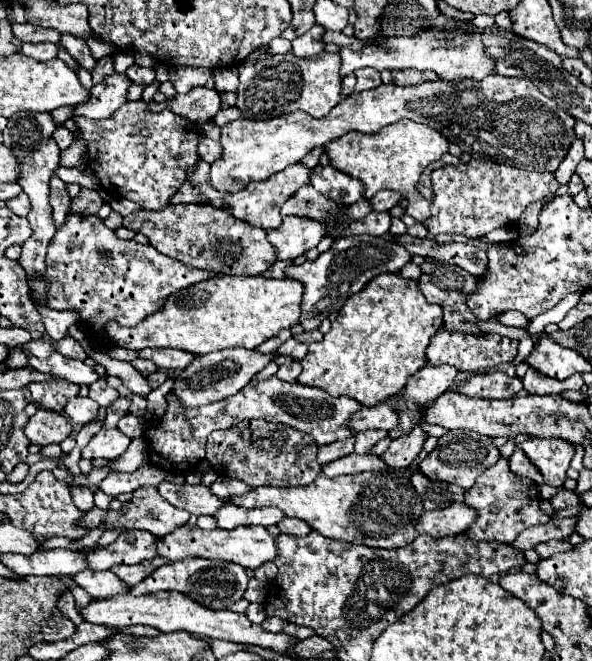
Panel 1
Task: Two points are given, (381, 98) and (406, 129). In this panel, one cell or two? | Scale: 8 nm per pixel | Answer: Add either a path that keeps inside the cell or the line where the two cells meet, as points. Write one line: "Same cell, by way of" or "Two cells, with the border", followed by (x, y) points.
Two cells, with the border (342, 136), (352, 131), (368, 135), (376, 134), (385, 126), (409, 119), (434, 128), (449, 143)

